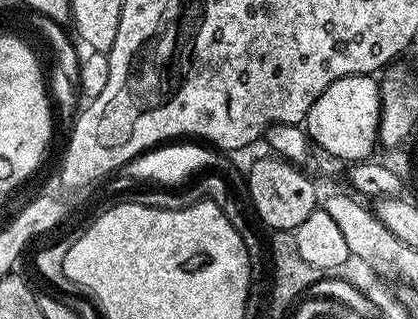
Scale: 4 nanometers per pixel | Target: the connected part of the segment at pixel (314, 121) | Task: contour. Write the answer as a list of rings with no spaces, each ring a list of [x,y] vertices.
[[[373,75],[345,76],[332,82],[332,86],[312,102],[312,110],[308,110],[304,121],[306,135],[317,147],[345,162],[369,161],[374,148],[379,147],[378,123],[382,103],[378,86],[379,81]]]

